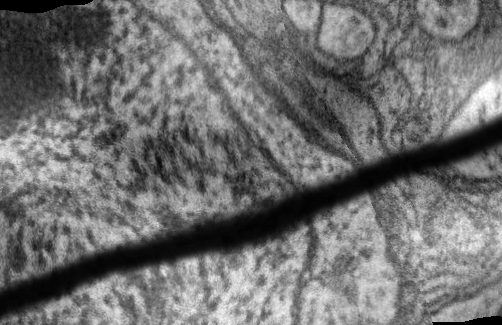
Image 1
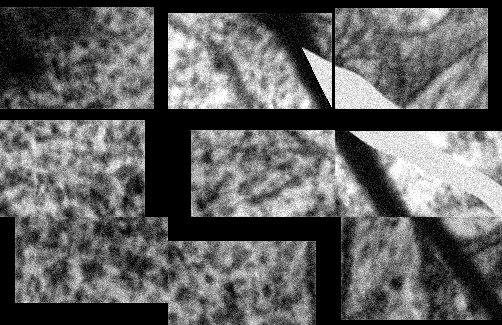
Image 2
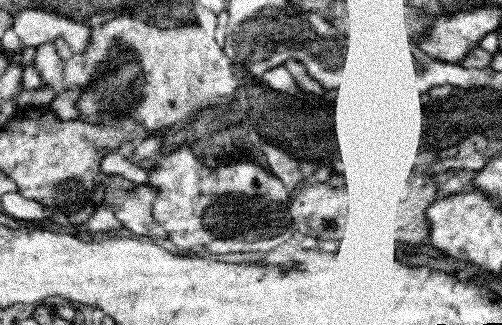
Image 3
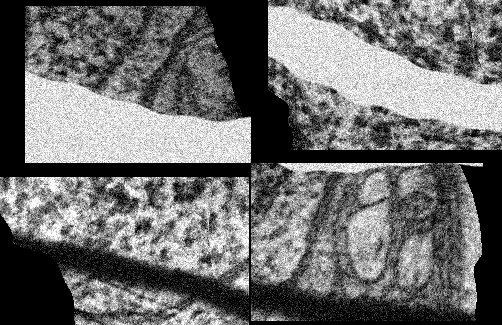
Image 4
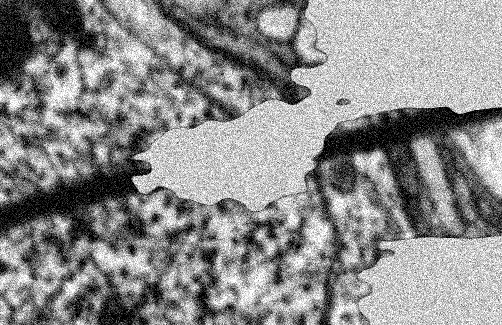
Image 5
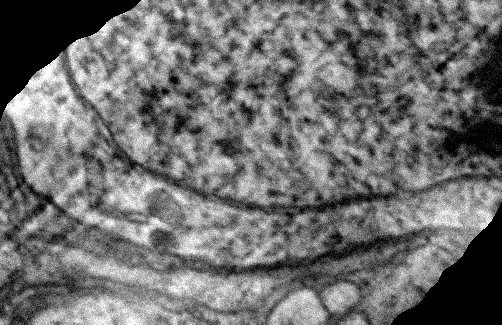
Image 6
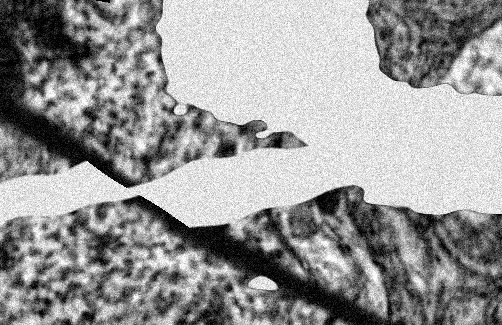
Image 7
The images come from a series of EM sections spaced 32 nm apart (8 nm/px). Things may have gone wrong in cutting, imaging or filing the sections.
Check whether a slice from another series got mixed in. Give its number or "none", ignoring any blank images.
3

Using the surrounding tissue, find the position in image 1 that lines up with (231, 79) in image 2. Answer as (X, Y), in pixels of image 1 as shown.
(224, 103)

